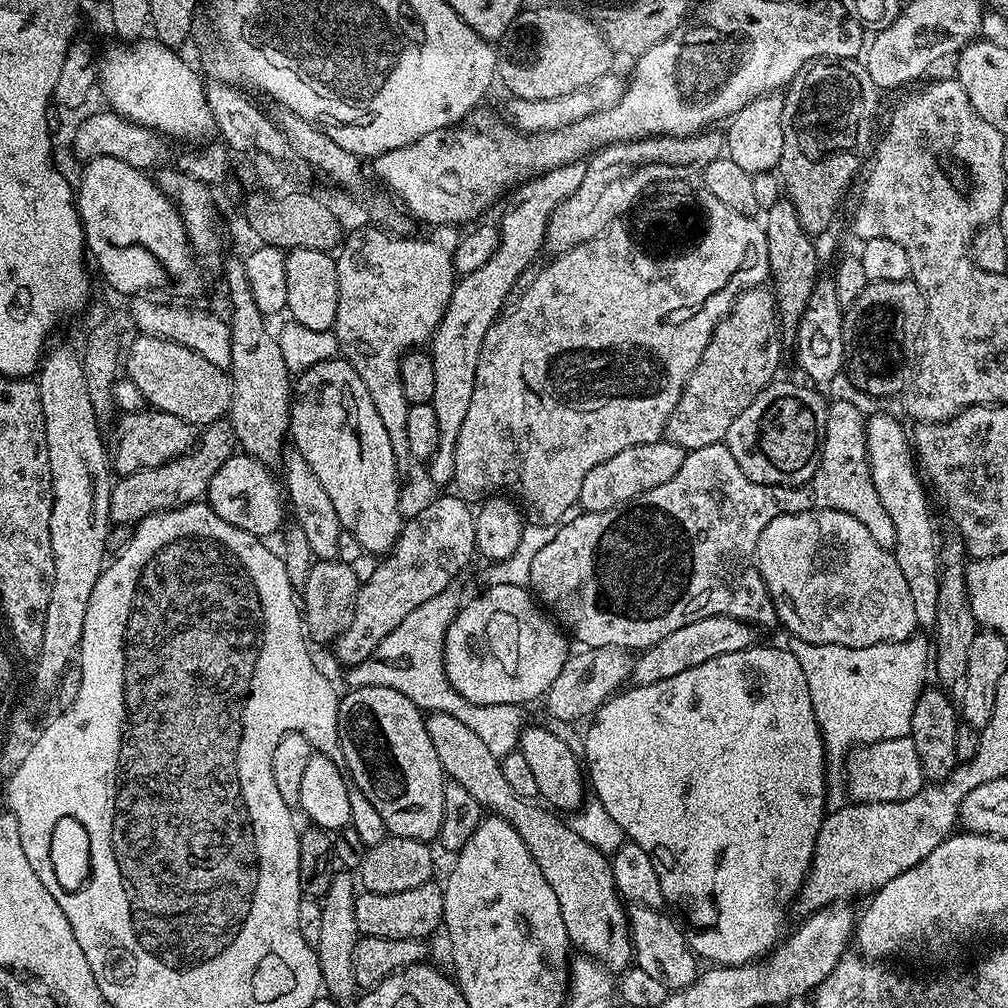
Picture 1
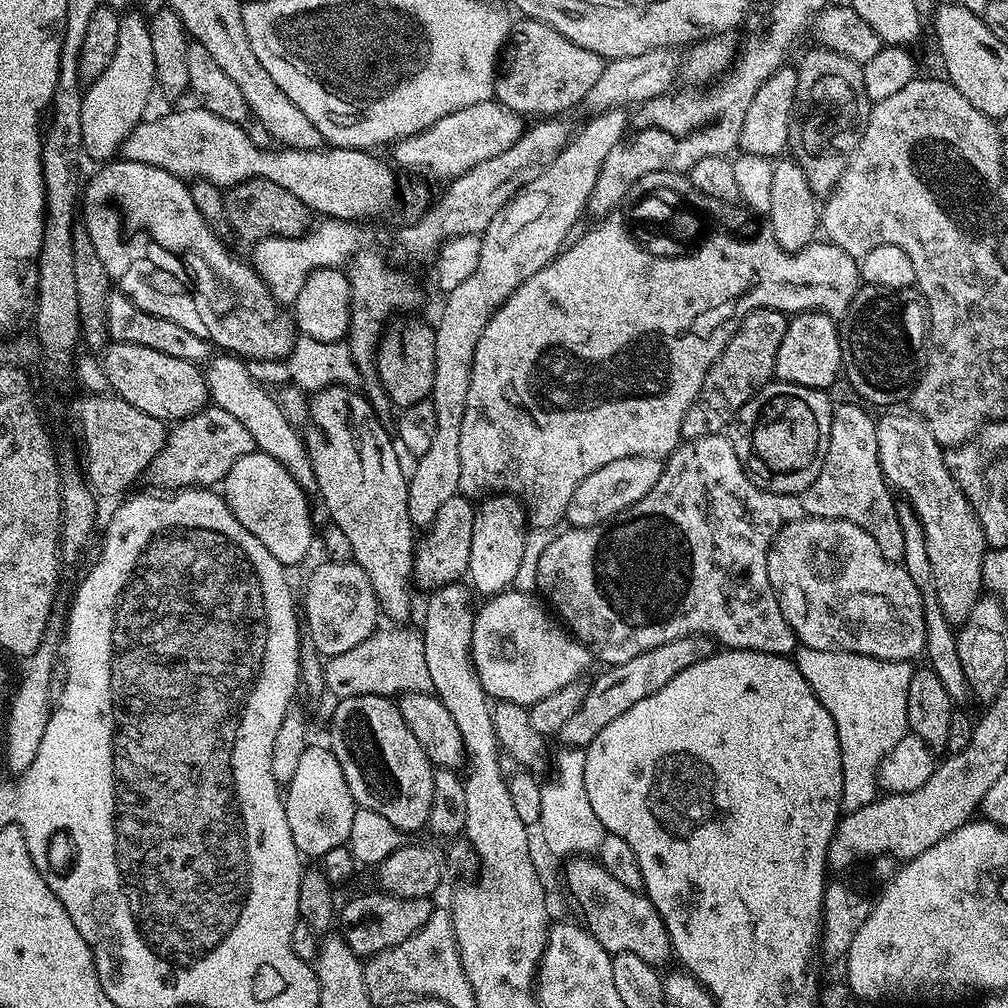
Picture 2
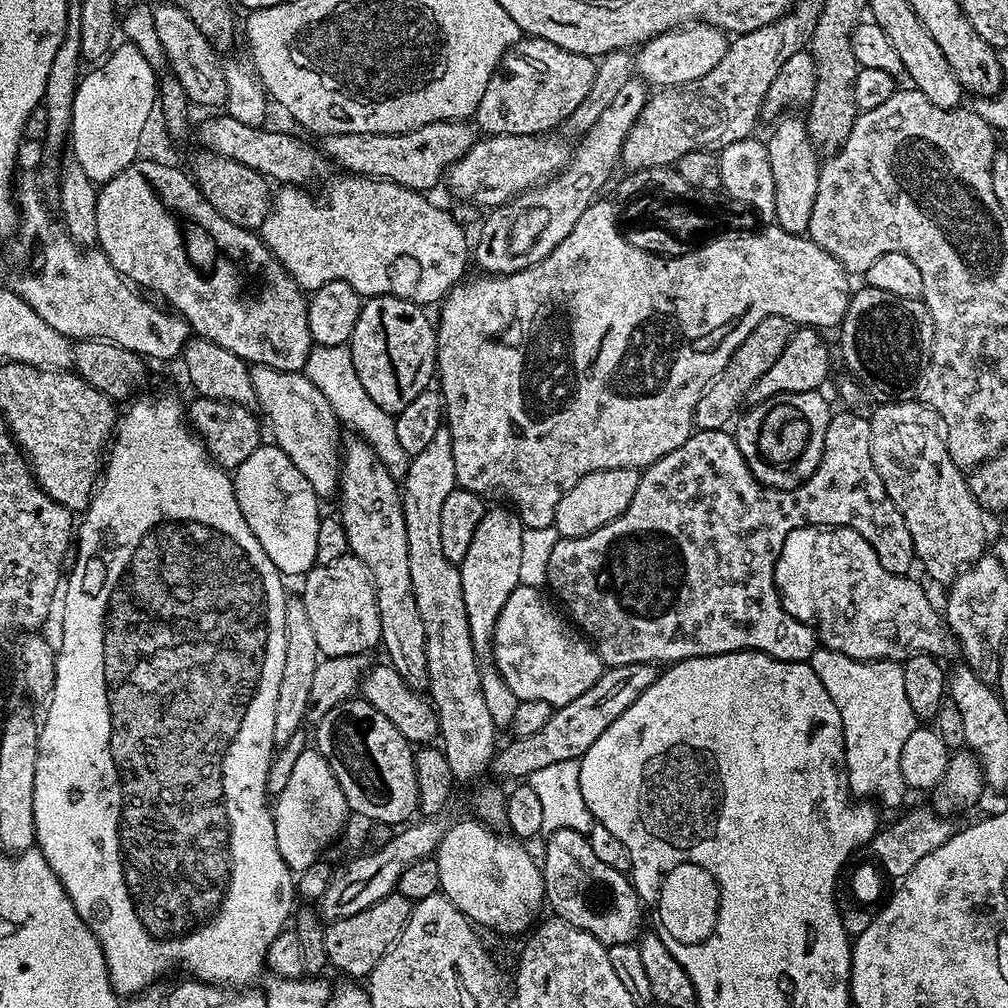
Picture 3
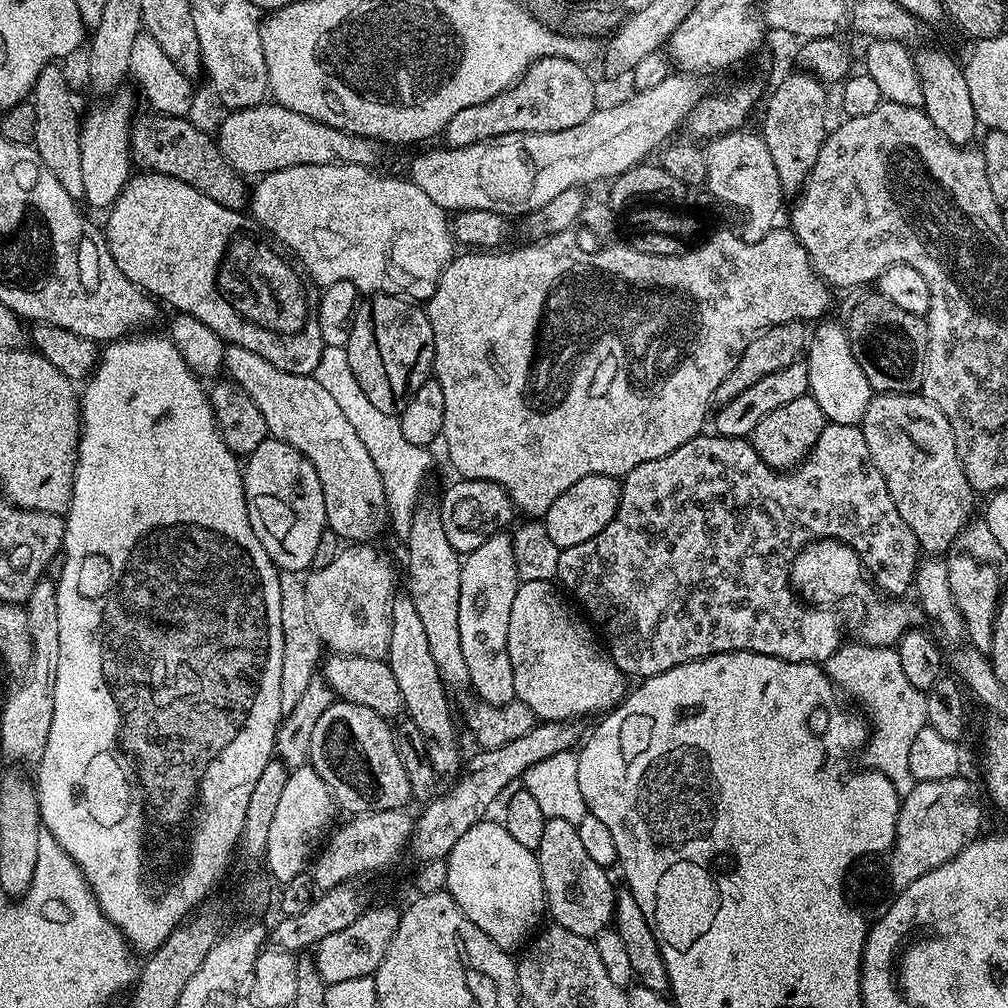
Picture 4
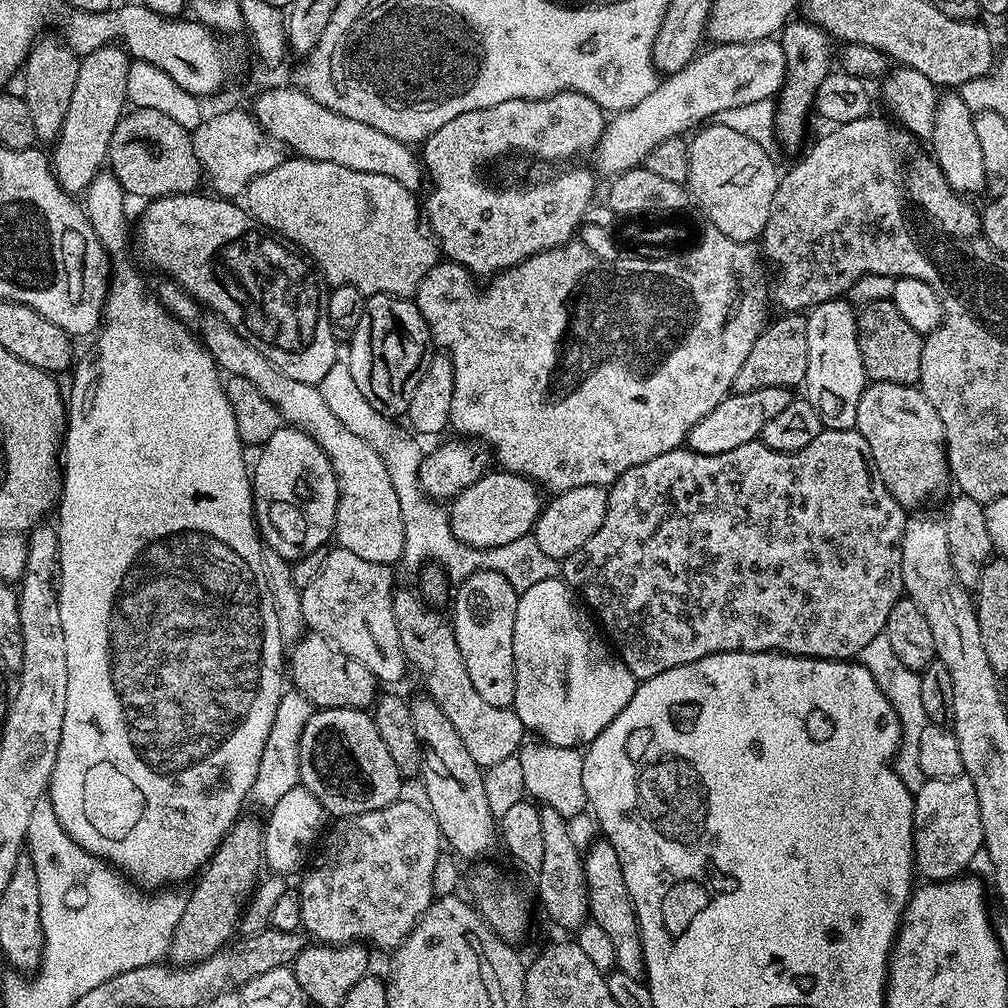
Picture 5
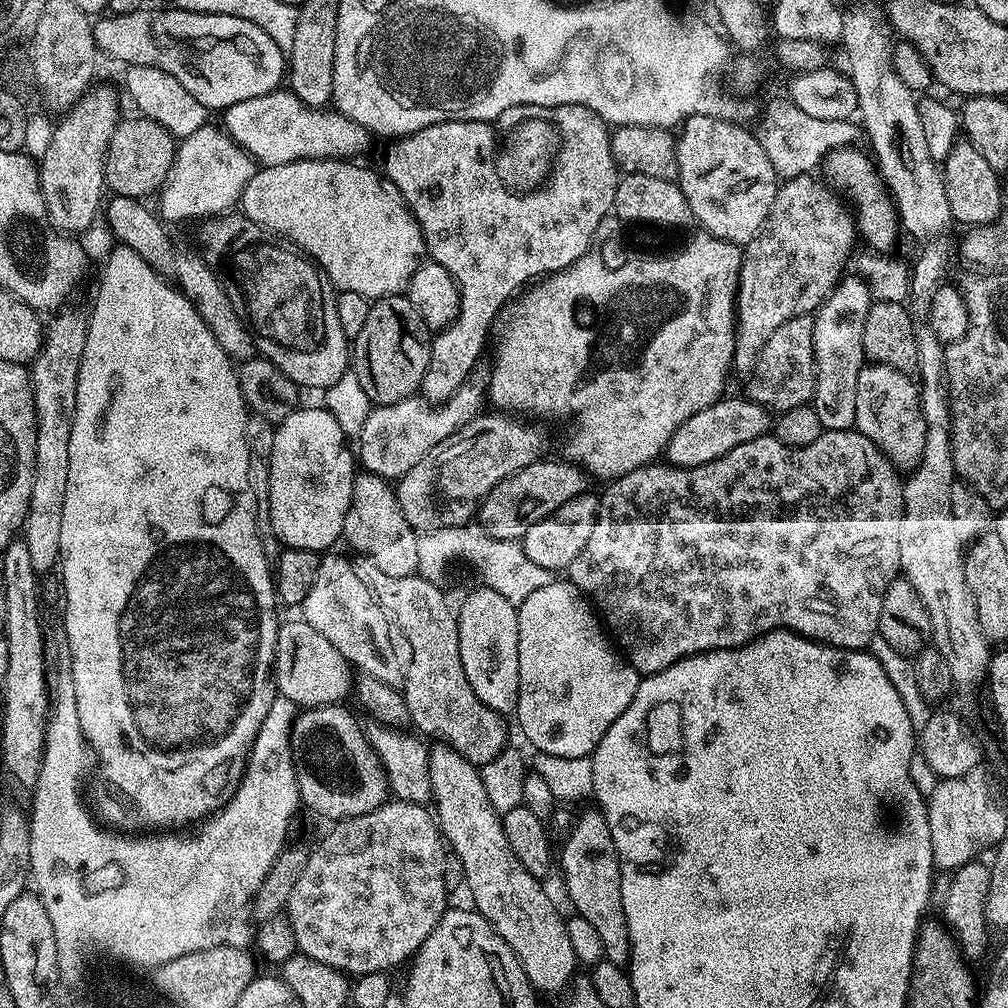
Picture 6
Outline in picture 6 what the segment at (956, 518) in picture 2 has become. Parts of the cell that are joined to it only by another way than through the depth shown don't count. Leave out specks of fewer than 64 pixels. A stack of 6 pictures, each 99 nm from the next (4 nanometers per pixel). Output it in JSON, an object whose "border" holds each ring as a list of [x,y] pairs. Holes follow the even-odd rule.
{"border":[[[865,363],[858,374],[858,390],[856,391],[856,422],[855,431],[862,433],[880,446],[889,460],[900,462],[919,457],[920,449],[924,447],[924,417],[917,414],[920,410],[920,397],[917,385],[911,375],[899,372],[885,364]]]}

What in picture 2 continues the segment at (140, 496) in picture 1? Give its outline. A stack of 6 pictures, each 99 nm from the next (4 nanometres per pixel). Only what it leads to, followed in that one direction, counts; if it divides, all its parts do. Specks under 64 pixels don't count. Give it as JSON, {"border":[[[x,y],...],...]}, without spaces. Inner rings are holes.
{"border":[[[205,406],[199,412],[190,414],[184,420],[171,425],[168,441],[150,462],[146,476],[157,484],[160,490],[181,488],[212,488],[219,485],[230,474],[230,466],[238,458],[257,451],[250,430],[234,414],[215,406]]]}

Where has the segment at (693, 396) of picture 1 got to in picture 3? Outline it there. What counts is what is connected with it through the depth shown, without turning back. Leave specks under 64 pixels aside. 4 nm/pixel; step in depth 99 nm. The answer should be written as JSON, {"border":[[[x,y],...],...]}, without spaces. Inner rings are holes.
{"border":[[[771,316],[762,318],[762,322],[758,322],[758,326],[750,330],[750,334],[746,334],[746,342],[742,342],[742,346],[734,350],[722,374],[713,378],[711,386],[704,391],[702,398],[698,398],[698,406],[694,410],[694,425],[699,431],[724,430],[737,419],[741,411],[740,403],[743,405],[747,401],[750,386],[754,386],[754,382],[758,382],[758,378],[762,378],[762,374],[766,374],[766,370],[770,370],[774,362],[778,362],[782,350],[786,350],[786,342],[790,342],[793,331],[794,326],[786,318]]]}

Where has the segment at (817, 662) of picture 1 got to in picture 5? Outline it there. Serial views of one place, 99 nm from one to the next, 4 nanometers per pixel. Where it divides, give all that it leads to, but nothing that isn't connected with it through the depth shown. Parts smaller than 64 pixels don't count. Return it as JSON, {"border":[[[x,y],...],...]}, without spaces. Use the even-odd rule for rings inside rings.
{"border":[[[882,634],[860,651],[858,660],[859,663],[866,666],[866,670],[870,670],[874,682],[878,682],[882,694],[886,694],[890,706],[894,706],[894,710],[898,714],[900,748],[894,757],[894,767],[898,778],[902,778],[902,782],[906,782],[909,790],[916,793],[918,790],[922,790],[926,779],[922,766],[918,766],[918,741],[922,739],[922,730],[929,724],[926,710],[922,707],[920,673],[902,666],[901,660],[895,656],[894,649],[890,646],[890,638],[886,638]]]}

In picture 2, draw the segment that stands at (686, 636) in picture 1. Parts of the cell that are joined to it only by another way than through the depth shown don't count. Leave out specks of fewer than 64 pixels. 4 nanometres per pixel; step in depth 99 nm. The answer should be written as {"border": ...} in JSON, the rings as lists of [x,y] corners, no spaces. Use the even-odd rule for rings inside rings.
{"border":[[[711,636],[674,638],[674,642],[662,642],[662,646],[654,646],[654,650],[638,654],[638,658],[630,658],[630,662],[605,667],[605,672],[592,685],[587,685],[582,706],[578,706],[578,710],[574,710],[574,714],[562,726],[558,733],[558,740],[561,740],[559,743],[569,748],[587,749],[588,744],[594,742],[594,738],[598,738],[598,734],[602,734],[610,722],[614,722],[614,718],[626,714],[626,710],[642,702],[642,698],[662,690],[662,686],[666,686],[670,678],[682,674],[686,666],[694,666],[694,662],[710,658],[717,648]]]}

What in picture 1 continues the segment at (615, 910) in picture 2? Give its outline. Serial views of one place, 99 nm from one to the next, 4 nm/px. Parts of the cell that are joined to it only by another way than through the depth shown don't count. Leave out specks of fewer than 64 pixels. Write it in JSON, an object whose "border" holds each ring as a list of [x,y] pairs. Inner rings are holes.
{"border":[[[636,906],[627,913],[627,918],[635,967],[646,970],[646,974],[650,974],[657,982],[662,982],[662,986],[673,990],[688,987],[696,980],[698,957],[688,942],[685,929],[680,929],[666,913],[659,908]]]}

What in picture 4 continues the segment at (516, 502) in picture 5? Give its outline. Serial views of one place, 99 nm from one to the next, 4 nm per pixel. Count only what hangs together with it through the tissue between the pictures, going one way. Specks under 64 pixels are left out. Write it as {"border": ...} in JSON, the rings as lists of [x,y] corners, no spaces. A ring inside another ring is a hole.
{"border":[[[465,480],[455,481],[444,492],[444,497],[438,500],[440,517],[442,518],[442,530],[446,530],[446,539],[450,546],[461,554],[467,554],[478,550],[486,538],[503,533],[504,528],[514,517],[512,500],[506,494],[502,486],[498,486],[489,480]]]}

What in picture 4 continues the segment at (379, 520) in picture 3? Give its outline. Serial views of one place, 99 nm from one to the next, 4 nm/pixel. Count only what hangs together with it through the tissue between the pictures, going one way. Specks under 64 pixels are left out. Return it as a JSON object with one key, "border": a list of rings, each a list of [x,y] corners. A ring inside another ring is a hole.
{"border":[[[400,594],[393,599],[392,609],[390,610],[390,646],[388,647],[388,654],[386,657],[388,665],[390,666],[390,674],[394,674],[394,682],[398,682],[398,690],[402,690],[402,702],[404,703],[404,712],[406,713],[407,719],[414,722],[414,726],[418,730],[418,734],[422,734],[424,739],[424,753],[430,758],[430,766],[434,766],[437,777],[449,778],[455,777],[462,768],[462,756],[460,760],[460,740],[456,737],[456,720],[452,717],[452,704],[448,701],[448,695],[450,695],[449,689],[442,682],[442,678],[438,674],[438,665],[434,663],[433,656],[430,655],[430,646],[426,639],[426,630],[422,627],[422,618],[418,615],[418,610],[414,606],[414,602],[408,597],[407,594]]]}

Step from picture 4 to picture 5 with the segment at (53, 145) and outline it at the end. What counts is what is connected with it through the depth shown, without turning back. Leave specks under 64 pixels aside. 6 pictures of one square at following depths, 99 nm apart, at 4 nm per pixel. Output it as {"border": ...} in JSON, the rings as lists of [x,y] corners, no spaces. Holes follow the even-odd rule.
{"border":[[[45,35],[36,43],[24,59],[22,77],[24,89],[22,95],[29,107],[30,120],[36,131],[37,141],[55,141],[62,130],[62,122],[66,122],[66,110],[70,110],[70,98],[74,95],[74,82],[78,82],[78,66],[81,57],[73,52],[63,39]]]}

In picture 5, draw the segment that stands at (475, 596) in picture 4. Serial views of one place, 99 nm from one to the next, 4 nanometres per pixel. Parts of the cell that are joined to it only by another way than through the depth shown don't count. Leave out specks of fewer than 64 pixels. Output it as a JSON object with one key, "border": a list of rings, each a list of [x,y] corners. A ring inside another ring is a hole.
{"border":[[[478,569],[474,574],[470,574],[466,579],[459,581],[457,590],[454,592],[454,600],[456,596],[456,609],[453,610],[452,616],[450,612],[450,623],[456,641],[458,642],[458,650],[460,651],[460,661],[466,666],[466,674],[470,674],[470,682],[474,686],[474,690],[478,690],[478,694],[482,694],[482,698],[486,698],[486,702],[490,702],[490,706],[502,706],[510,708],[514,702],[514,614],[518,614],[518,602],[520,597],[514,586],[510,586],[510,582],[506,582],[506,578],[502,574],[498,574],[494,570]]]}

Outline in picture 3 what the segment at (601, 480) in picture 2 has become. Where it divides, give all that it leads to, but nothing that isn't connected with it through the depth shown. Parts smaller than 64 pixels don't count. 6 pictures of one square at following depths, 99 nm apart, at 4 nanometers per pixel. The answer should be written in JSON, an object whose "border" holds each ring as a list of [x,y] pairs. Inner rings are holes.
{"border":[[[615,468],[614,470],[594,470],[594,474],[586,474],[566,494],[562,494],[562,502],[554,510],[552,527],[562,538],[582,538],[594,534],[602,526],[614,522],[630,506],[630,498],[634,498],[634,490],[638,490],[640,472],[635,468]]]}

